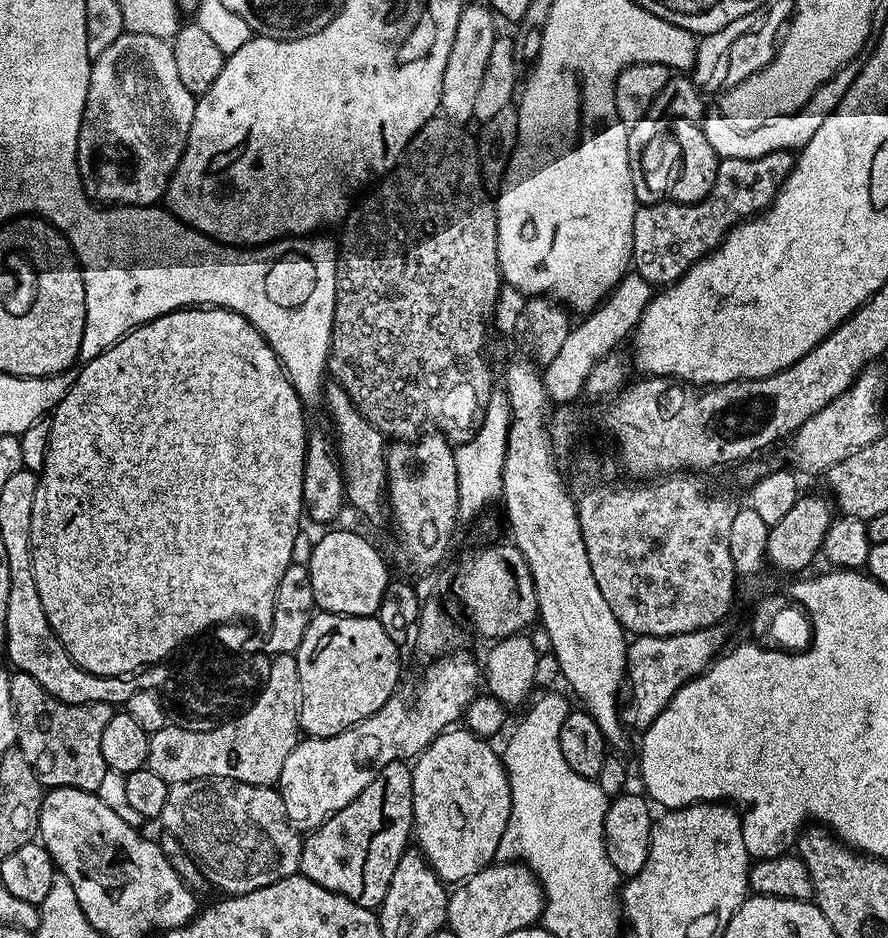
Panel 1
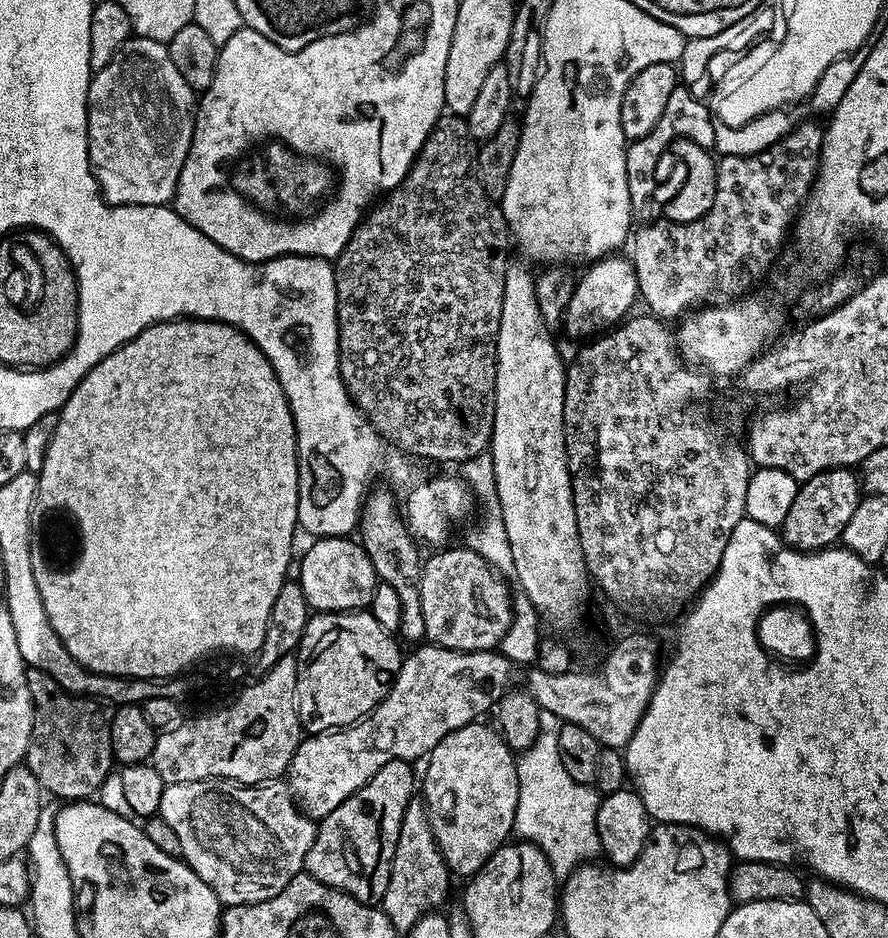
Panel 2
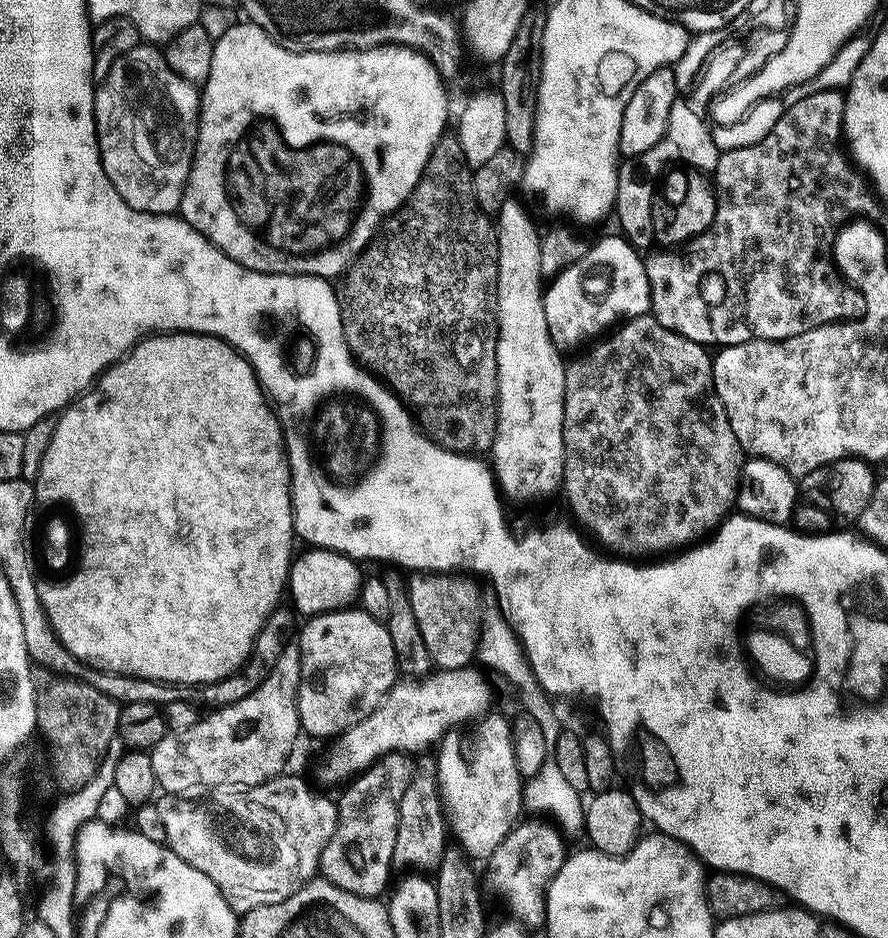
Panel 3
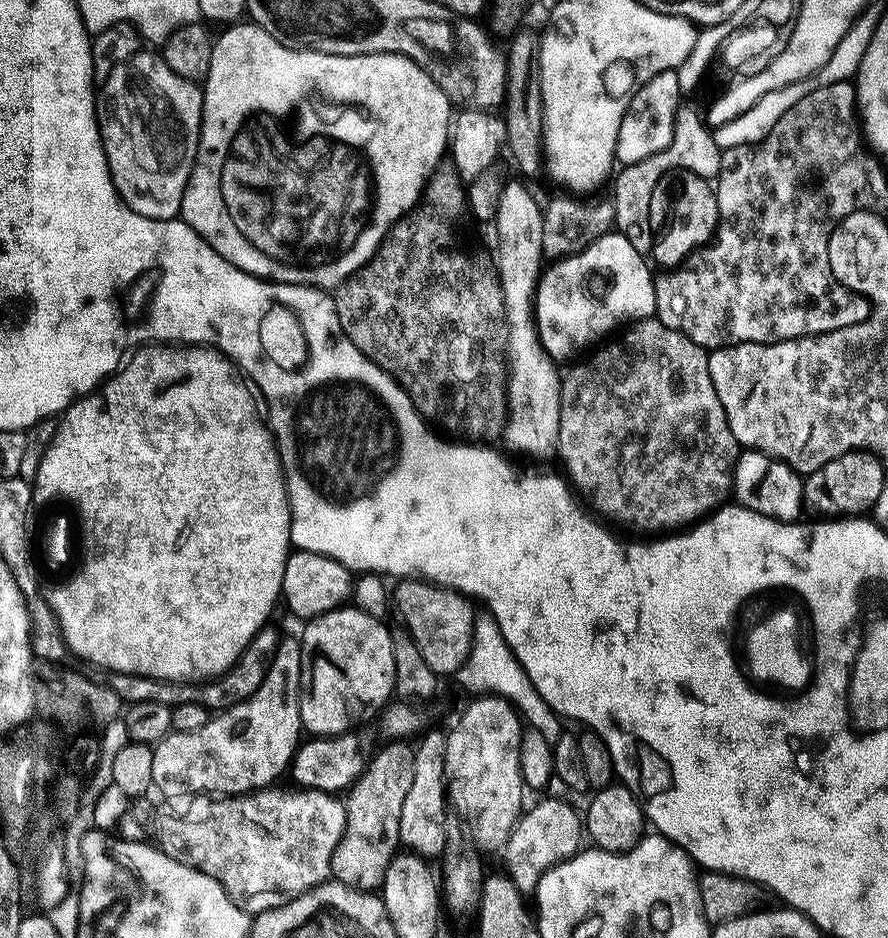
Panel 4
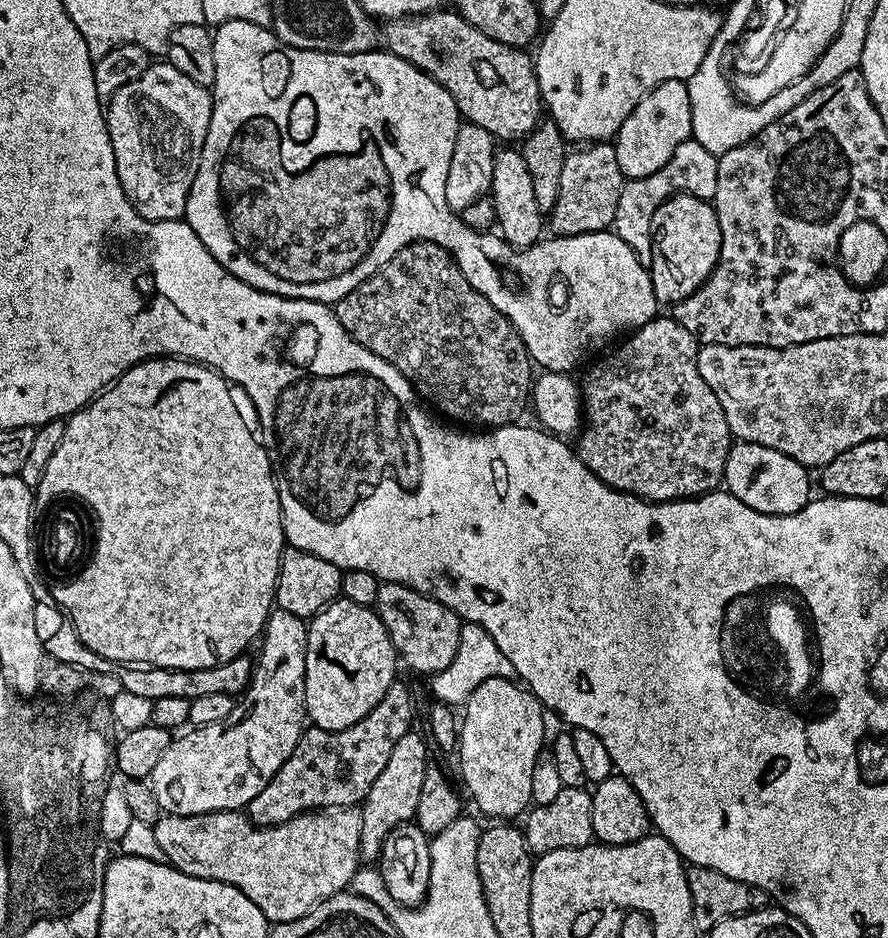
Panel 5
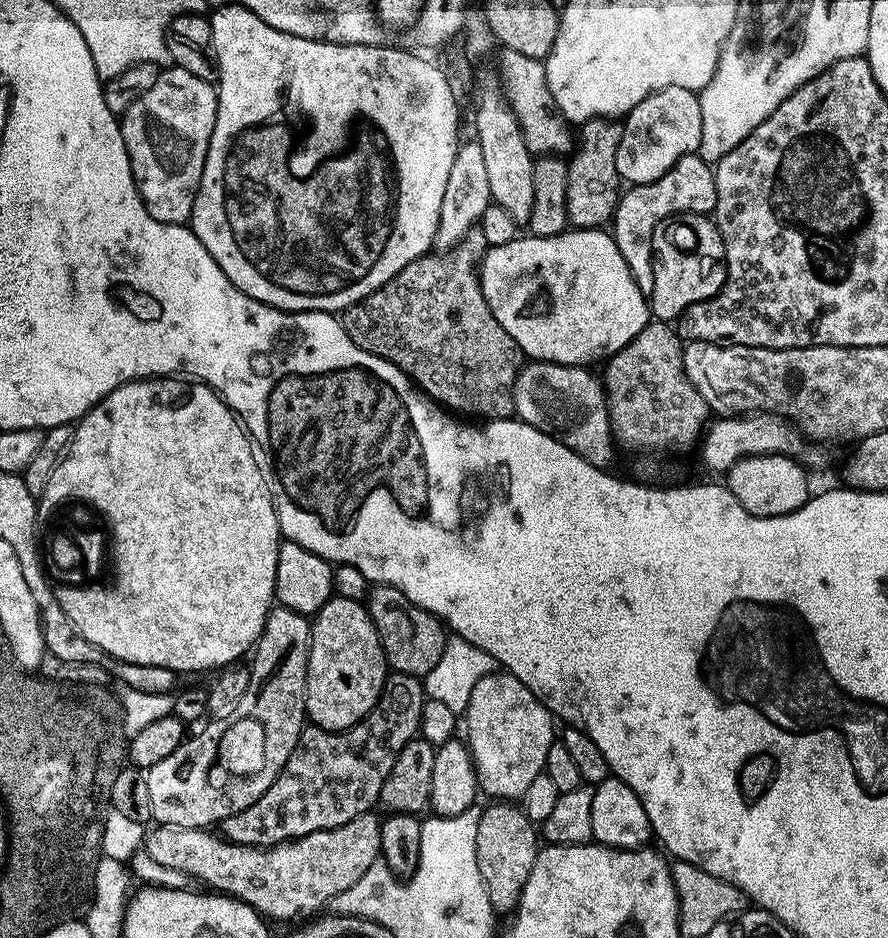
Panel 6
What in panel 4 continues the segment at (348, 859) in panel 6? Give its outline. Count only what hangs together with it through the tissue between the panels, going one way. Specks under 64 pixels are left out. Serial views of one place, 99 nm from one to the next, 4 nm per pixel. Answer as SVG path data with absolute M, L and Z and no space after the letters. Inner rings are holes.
M257 790L251 794L223 798L213 798L208 794L193 795L189 799L192 801L181 812L161 811L155 817L155 843L161 852L174 858L174 862L188 864L217 880L231 900L245 912L255 914L282 907L332 876L332 855L344 834L346 810L345 801L330 792L272 791Z

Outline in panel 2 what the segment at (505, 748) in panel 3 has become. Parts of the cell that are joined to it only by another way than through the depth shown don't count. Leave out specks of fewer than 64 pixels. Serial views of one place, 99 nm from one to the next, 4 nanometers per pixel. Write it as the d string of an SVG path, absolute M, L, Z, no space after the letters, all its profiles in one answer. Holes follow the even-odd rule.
M473 722L446 734L446 738L442 738L442 742L438 742L438 746L428 753L428 769L424 776L422 772L422 799L428 809L436 845L449 869L463 878L475 876L476 871L513 835L516 826L520 789L516 773L518 760L503 735L495 727L492 728L487 728L484 722Z

